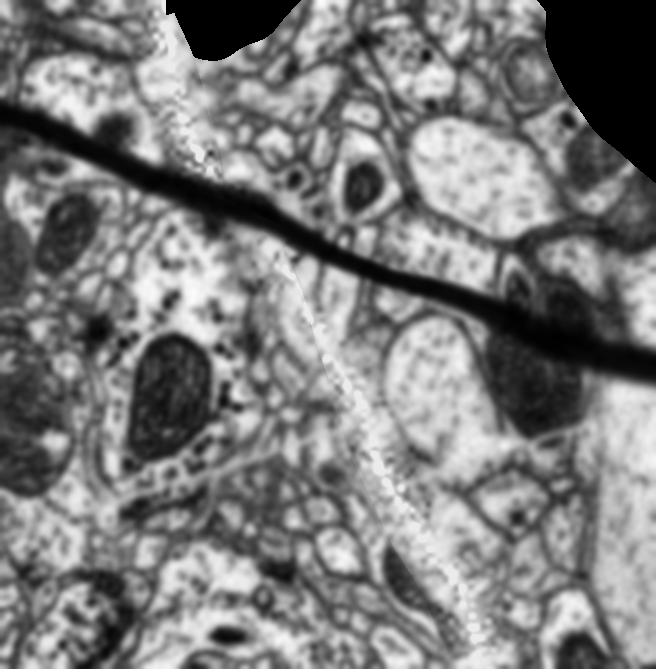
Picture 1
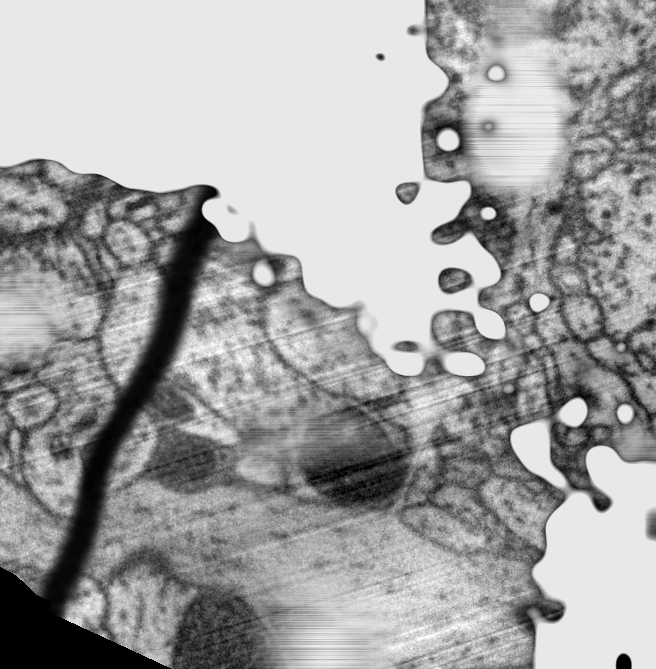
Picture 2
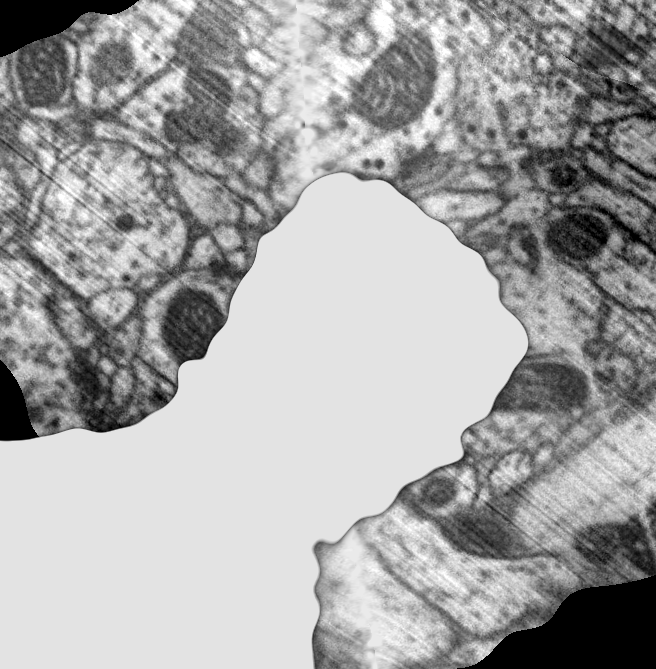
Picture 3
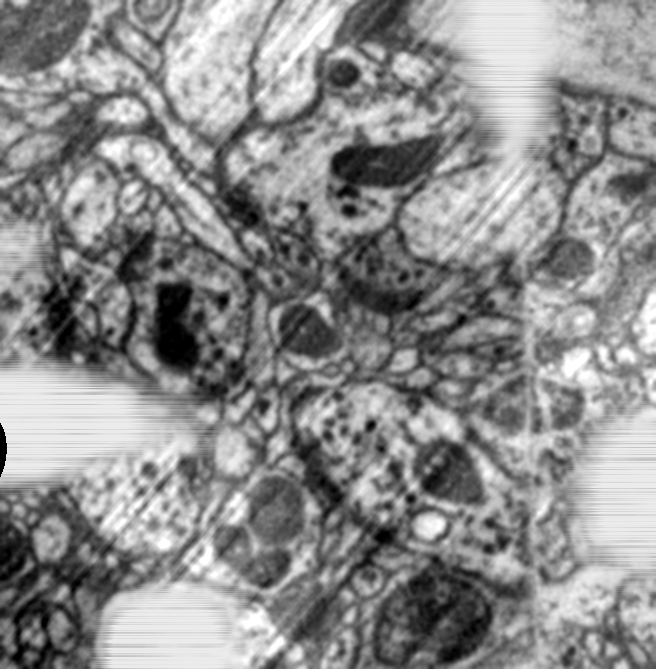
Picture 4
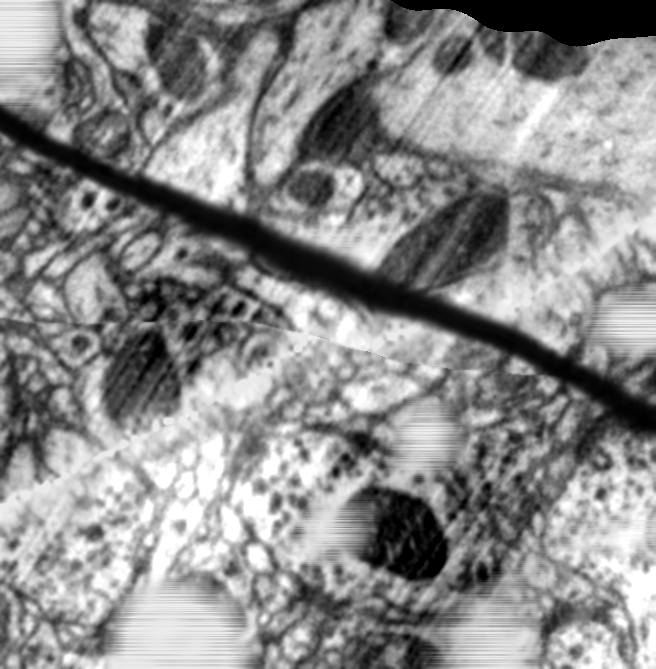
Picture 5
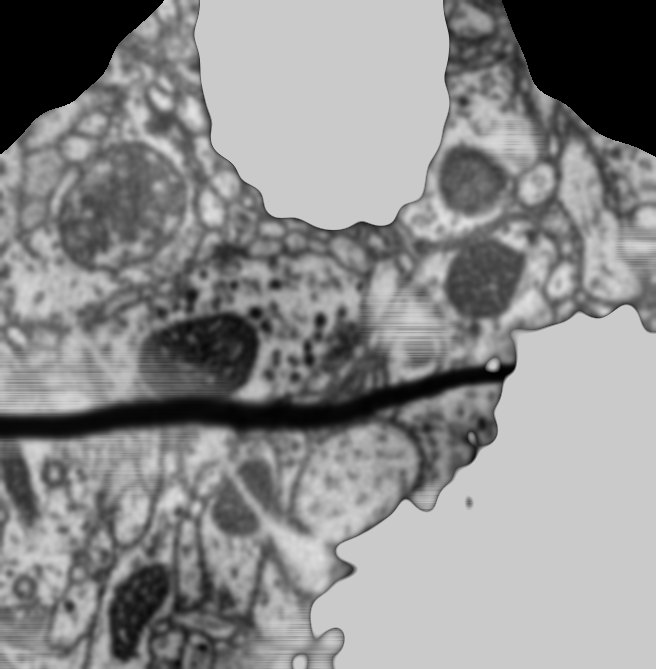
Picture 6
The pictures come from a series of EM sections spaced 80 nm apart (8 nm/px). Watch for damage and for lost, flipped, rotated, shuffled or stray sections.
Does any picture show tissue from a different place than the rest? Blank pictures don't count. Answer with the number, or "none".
none

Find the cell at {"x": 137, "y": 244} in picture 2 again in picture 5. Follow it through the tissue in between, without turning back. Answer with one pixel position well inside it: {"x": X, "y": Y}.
{"x": 143, "y": 246}

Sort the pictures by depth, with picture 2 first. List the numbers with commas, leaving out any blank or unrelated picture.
2, 6, 1, 5, 3, 4

